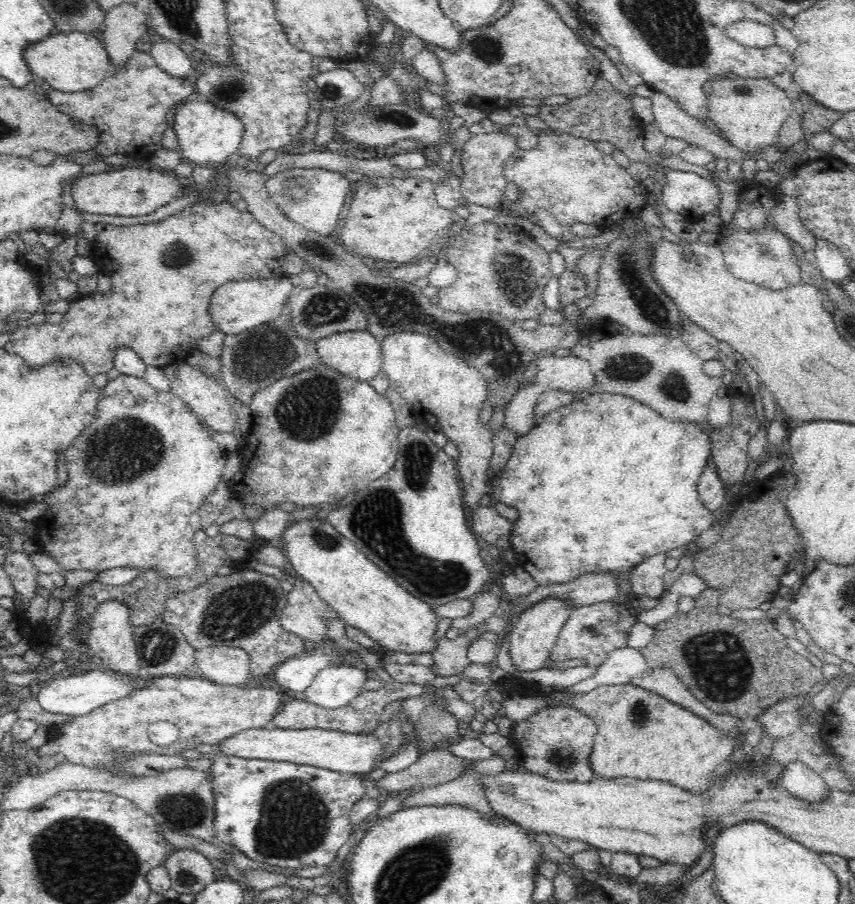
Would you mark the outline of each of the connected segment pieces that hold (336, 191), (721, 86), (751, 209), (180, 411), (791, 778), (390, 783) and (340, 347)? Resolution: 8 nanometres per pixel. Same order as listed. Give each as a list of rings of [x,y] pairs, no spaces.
[[[302,167],[279,172],[269,177],[265,184],[270,200],[282,209],[288,219],[324,236],[336,236],[340,212],[352,186],[353,183],[342,177],[340,172]]]
[[[719,77],[709,83],[708,91],[709,119],[742,152],[762,151],[768,146],[778,145],[779,132],[794,112],[793,100],[772,79]]]
[[[752,178],[739,191],[738,210],[730,222],[723,223],[725,235],[719,236],[728,270],[739,279],[750,281],[772,290],[780,290],[800,283],[800,269],[790,239],[768,223],[770,210],[777,205],[776,188],[769,189]]]
[[[121,373],[118,378],[111,379],[106,388],[101,391],[98,402],[98,412],[94,420],[82,430],[82,434],[70,444],[70,448],[65,451],[66,467],[68,467],[68,480],[63,487],[57,485],[44,495],[44,502],[49,505],[47,511],[51,518],[48,532],[50,540],[46,542],[42,536],[38,536],[38,541],[44,542],[42,548],[37,551],[46,553],[58,562],[64,571],[67,570],[96,570],[102,572],[111,568],[120,568],[129,566],[130,568],[139,568],[139,570],[156,570],[166,578],[182,578],[190,576],[196,572],[197,549],[196,549],[196,532],[202,528],[201,518],[197,513],[205,502],[206,497],[214,492],[222,472],[225,470],[228,454],[221,450],[212,435],[208,433],[208,427],[203,426],[196,417],[197,414],[184,403],[174,391],[158,392],[144,378],[138,376],[126,375]]]
[[[796,758],[786,766],[786,772],[782,771],[779,782],[790,797],[806,801],[808,805],[824,802],[830,795],[831,788],[824,777]]]
[[[438,748],[424,753],[412,766],[400,772],[386,773],[375,780],[375,784],[388,792],[393,790],[402,793],[416,787],[438,786],[460,777],[470,761],[454,756],[447,748]]]
[[[367,330],[338,332],[316,342],[321,363],[349,378],[370,381],[381,372],[381,344]]]

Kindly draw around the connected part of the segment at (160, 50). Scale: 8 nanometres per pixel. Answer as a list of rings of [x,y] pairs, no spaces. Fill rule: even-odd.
[[[156,41],[156,44],[152,44],[150,54],[154,57],[158,68],[174,78],[184,78],[191,72],[190,59],[174,41]]]

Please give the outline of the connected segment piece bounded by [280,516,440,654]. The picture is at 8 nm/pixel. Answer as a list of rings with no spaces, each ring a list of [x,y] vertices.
[[[318,516],[312,520],[292,520],[281,534],[280,541],[298,577],[310,582],[345,624],[364,631],[388,650],[408,654],[436,650],[438,641],[432,637],[440,618],[432,607],[410,592],[404,592],[404,588],[382,572],[326,518]]]

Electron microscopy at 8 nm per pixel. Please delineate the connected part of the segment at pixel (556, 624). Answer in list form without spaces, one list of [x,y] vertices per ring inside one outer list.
[[[546,598],[540,600],[534,606],[526,607],[516,618],[514,618],[513,628],[509,632],[510,641],[510,659],[516,665],[518,672],[535,671],[546,667],[546,660],[550,659],[557,638],[562,630],[562,626],[566,624],[566,620],[570,618],[570,614],[574,607],[568,600],[561,598]]]

